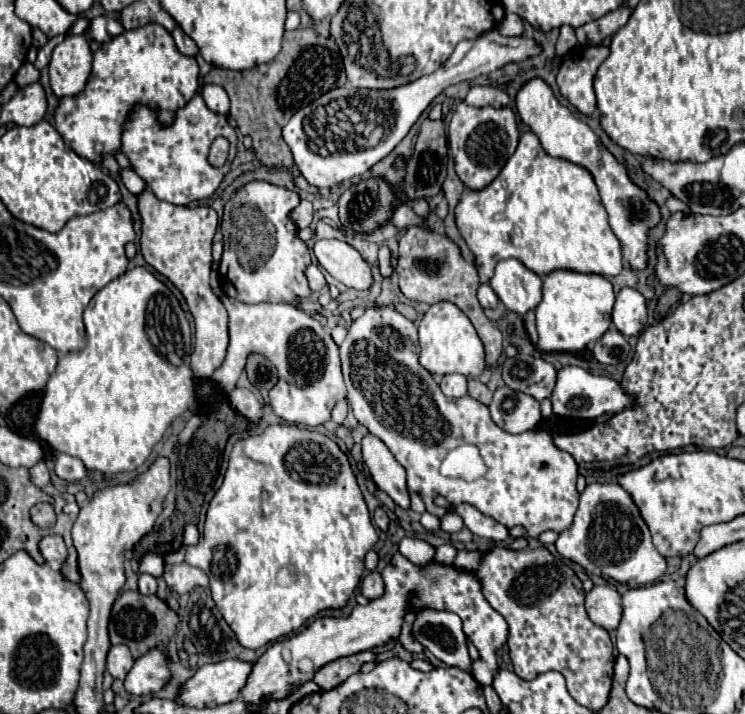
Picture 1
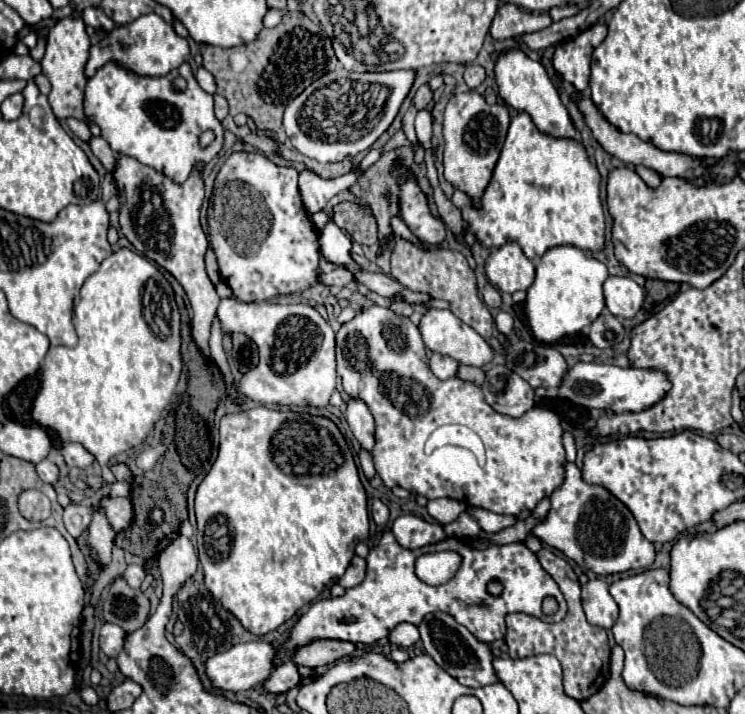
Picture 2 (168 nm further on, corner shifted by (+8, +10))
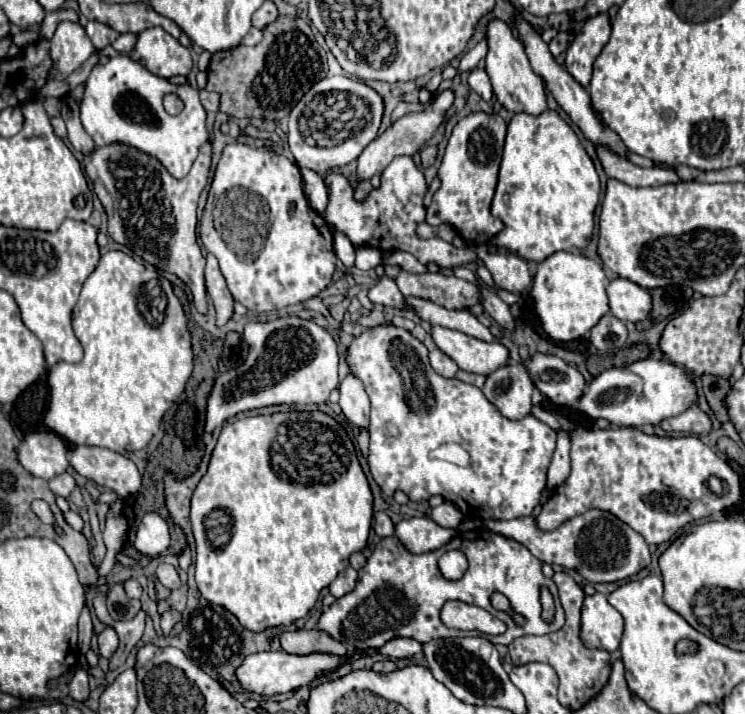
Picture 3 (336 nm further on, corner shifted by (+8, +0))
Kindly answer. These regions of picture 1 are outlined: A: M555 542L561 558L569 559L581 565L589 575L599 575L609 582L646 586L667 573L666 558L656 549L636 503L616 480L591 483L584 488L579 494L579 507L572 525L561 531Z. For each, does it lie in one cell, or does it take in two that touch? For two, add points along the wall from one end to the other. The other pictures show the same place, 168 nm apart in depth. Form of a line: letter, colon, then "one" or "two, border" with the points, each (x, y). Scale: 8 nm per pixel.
A: one

